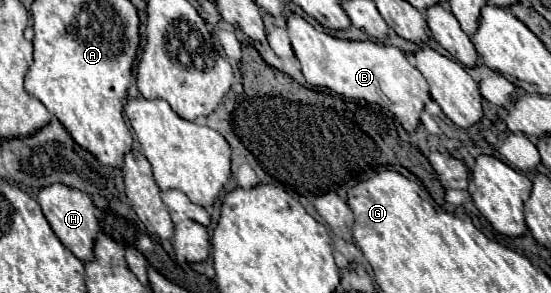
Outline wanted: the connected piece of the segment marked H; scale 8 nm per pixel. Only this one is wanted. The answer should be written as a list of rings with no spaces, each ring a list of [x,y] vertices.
[[[49,185],[43,187],[37,195],[37,201],[47,217],[49,225],[53,227],[59,241],[81,261],[93,261],[93,245],[99,235],[99,221],[95,217],[95,207],[87,193],[67,187],[67,185]]]

